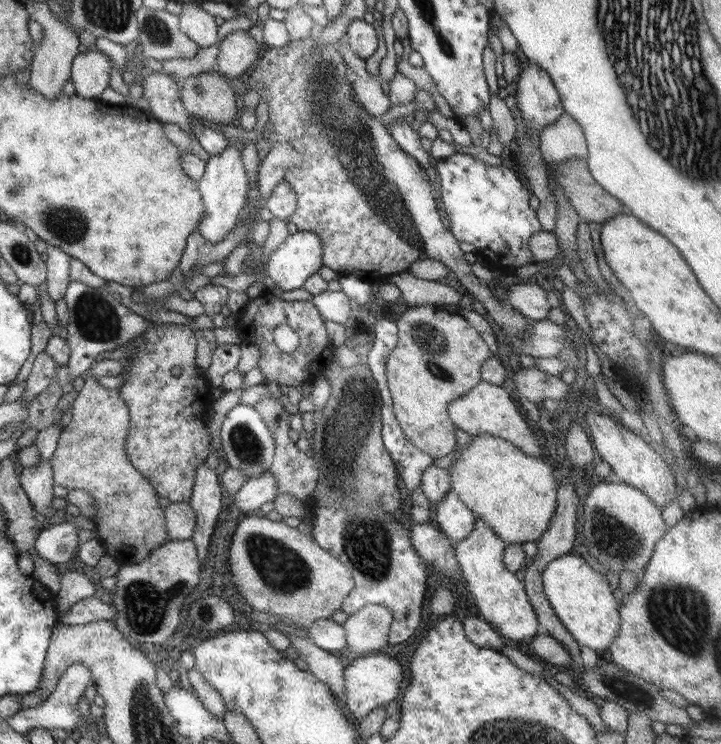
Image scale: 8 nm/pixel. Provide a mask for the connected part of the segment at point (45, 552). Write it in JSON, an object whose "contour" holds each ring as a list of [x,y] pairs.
{"contour":[[[55,522],[42,529],[36,539],[36,552],[51,563],[68,562],[77,554],[78,526],[72,522]]]}

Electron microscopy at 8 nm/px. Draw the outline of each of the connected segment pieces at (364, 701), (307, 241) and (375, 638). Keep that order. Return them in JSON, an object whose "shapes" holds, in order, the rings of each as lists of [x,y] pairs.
{"shapes":[[[[380,652],[378,656],[366,656],[345,667],[345,698],[341,704],[347,716],[352,720],[362,720],[368,713],[376,709],[384,709],[390,700],[398,696],[404,668],[395,658]]],[[[313,232],[291,234],[264,263],[267,275],[282,288],[302,288],[323,265],[321,238]]],[[[367,604],[349,615],[343,624],[347,648],[358,654],[372,654],[390,642],[392,611],[379,604]]]]}

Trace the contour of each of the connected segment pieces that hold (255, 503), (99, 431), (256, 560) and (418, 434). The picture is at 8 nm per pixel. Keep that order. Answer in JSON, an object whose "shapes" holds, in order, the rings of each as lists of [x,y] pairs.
{"shapes":[[[[263,472],[256,478],[248,479],[233,496],[242,512],[257,512],[266,503],[273,502],[278,495],[278,487],[270,472]]],[[[92,377],[86,378],[84,386],[82,386],[82,390],[78,392],[77,398],[70,406],[73,408],[72,420],[62,429],[62,432],[60,433],[60,440],[58,440],[57,450],[54,454],[52,454],[52,458],[49,460],[49,463],[52,465],[55,484],[64,486],[64,488],[68,488],[68,490],[82,489],[86,492],[90,492],[90,496],[94,498],[94,506],[96,508],[95,513],[93,514],[93,521],[95,522],[97,534],[99,534],[98,540],[105,548],[105,554],[110,554],[110,556],[118,562],[120,567],[125,564],[136,564],[137,562],[150,557],[156,548],[162,546],[169,540],[169,536],[167,533],[165,510],[162,509],[160,507],[160,503],[158,503],[160,497],[158,496],[156,489],[145,476],[142,476],[142,473],[132,464],[132,461],[128,460],[128,454],[126,454],[126,448],[124,448],[130,428],[131,418],[129,415],[129,408],[120,398],[118,390],[108,390],[105,388],[104,384],[101,384],[101,382],[96,382],[96,379]]],[[[255,514],[239,521],[229,553],[231,580],[253,610],[298,624],[305,631],[318,619],[330,619],[355,586],[347,566],[330,556],[312,536],[266,516]]],[[[433,304],[414,305],[398,320],[398,345],[387,362],[386,380],[393,398],[393,411],[405,437],[424,454],[434,460],[453,454],[457,449],[457,427],[450,420],[448,405],[472,391],[482,381],[484,361],[495,356],[468,320],[456,312],[446,312]]]]}

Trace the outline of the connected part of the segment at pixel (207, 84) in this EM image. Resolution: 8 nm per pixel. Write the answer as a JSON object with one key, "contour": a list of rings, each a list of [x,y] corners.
{"contour":[[[215,70],[191,75],[181,81],[184,109],[210,125],[230,125],[238,114],[236,96],[226,76]]]}

